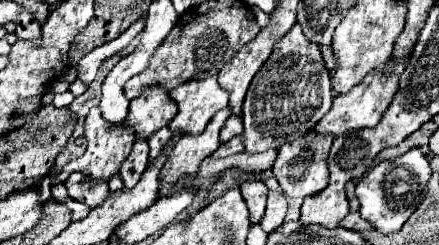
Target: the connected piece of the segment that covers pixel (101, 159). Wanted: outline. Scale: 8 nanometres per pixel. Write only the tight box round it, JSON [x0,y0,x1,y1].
[62,108,134,182]

